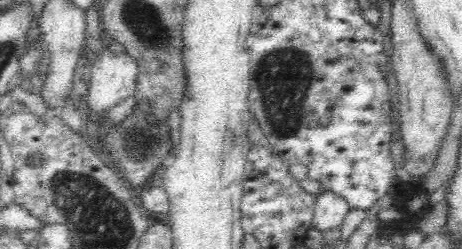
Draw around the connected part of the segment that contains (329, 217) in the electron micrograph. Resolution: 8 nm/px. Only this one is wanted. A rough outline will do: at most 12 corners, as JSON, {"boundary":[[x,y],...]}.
{"boundary":[[334,191],[315,196],[312,228],[322,232],[342,226],[350,210]]}

